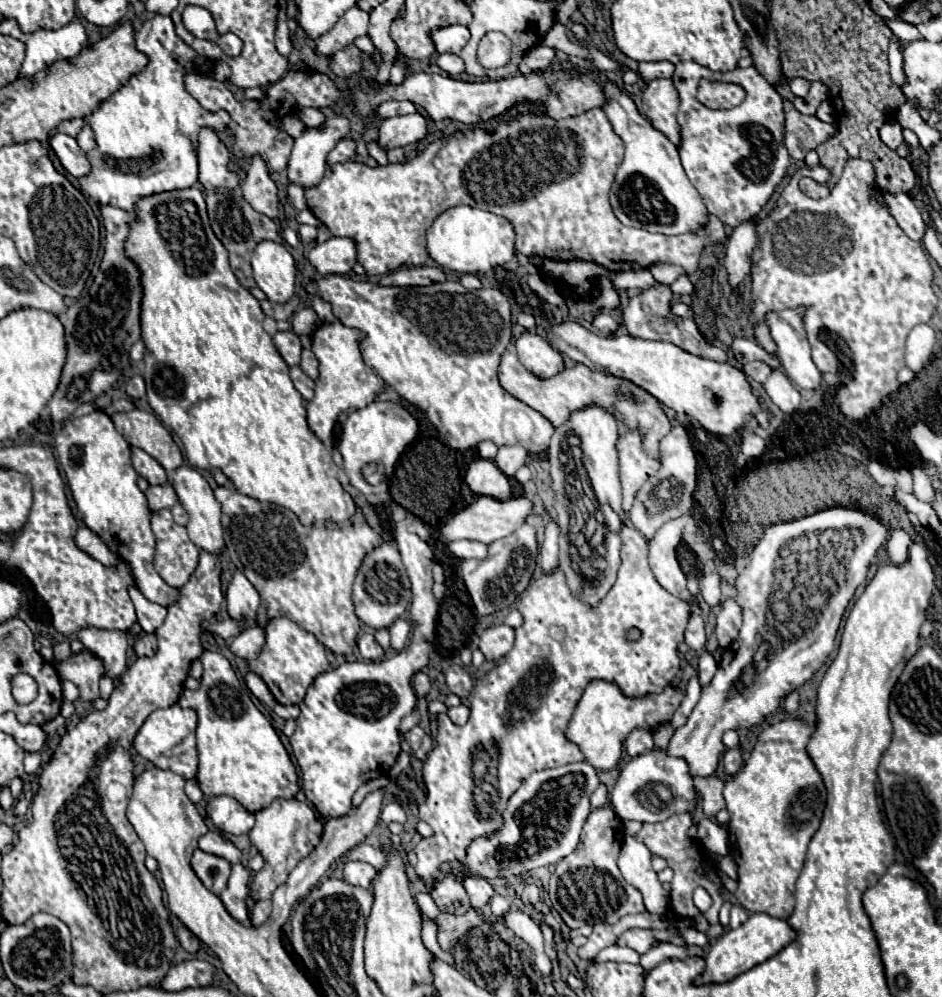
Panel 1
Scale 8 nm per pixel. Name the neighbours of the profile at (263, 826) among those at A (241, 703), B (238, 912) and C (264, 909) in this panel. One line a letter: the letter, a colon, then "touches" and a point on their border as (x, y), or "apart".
A: touches (272, 802)
B: touches (248, 889)
C: touches (262, 899)

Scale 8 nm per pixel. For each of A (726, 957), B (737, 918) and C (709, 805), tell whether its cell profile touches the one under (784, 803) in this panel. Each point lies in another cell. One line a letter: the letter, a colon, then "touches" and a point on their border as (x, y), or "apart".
A: touches (768, 914)
B: touches (742, 906)
C: touches (723, 794)

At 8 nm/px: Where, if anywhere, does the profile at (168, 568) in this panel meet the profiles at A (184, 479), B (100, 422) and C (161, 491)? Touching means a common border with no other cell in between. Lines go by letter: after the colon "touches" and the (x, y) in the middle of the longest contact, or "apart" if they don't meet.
A: touches (190, 539)
B: touches (154, 555)
C: touches (162, 508)

